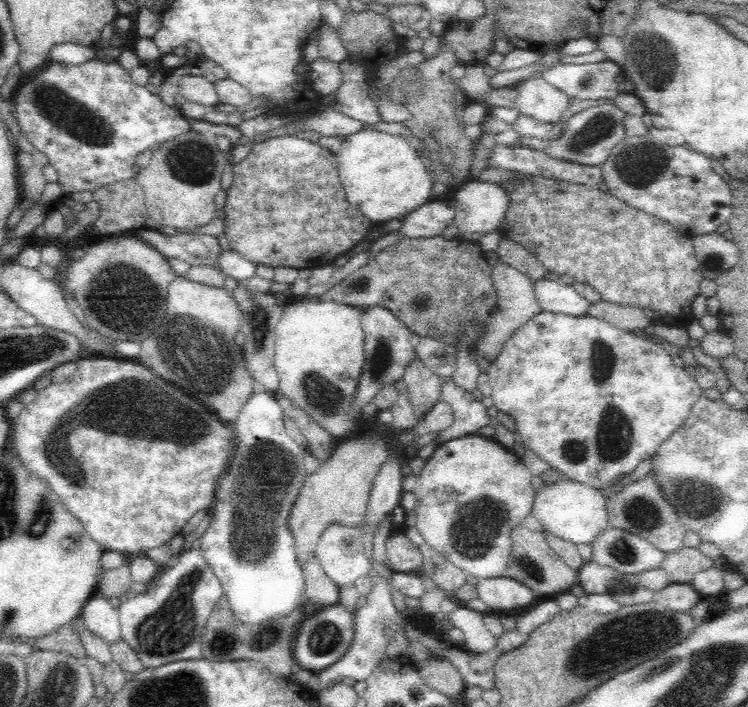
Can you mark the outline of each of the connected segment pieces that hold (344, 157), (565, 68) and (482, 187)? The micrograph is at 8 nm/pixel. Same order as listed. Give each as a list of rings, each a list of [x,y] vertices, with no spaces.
[[[364,129],[345,136],[340,150],[334,154],[339,162],[339,177],[349,204],[358,209],[372,222],[387,222],[393,218],[403,218],[416,207],[433,199],[430,189],[432,179],[422,156],[402,135],[392,135],[383,131]]]
[[[609,59],[590,64],[558,62],[545,70],[543,76],[548,83],[564,91],[575,101],[602,100],[614,98],[622,92],[616,78],[625,76],[625,70]]]
[[[466,180],[454,192],[453,206],[455,207],[454,222],[458,227],[458,236],[471,241],[477,241],[487,232],[499,230],[506,214],[509,196],[498,183]]]

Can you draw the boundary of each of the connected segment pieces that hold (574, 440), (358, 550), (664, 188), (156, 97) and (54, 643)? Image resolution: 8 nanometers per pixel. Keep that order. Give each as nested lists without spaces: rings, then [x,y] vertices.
[[[541,311],[531,320],[524,324],[504,344],[501,354],[490,364],[488,370],[489,382],[491,383],[493,405],[500,411],[506,412],[516,424],[515,432],[520,442],[540,456],[548,463],[558,476],[586,484],[592,488],[606,491],[608,487],[618,482],[624,476],[628,476],[643,460],[650,459],[656,450],[678,427],[681,427],[691,411],[692,405],[698,401],[703,391],[697,381],[688,374],[684,368],[676,367],[672,356],[661,347],[647,338],[635,335],[635,332],[624,331],[596,317],[585,315],[564,315]]]
[[[332,523],[318,539],[315,557],[328,578],[339,588],[355,584],[355,580],[369,573],[359,527]]]
[[[646,132],[644,136],[625,137],[612,148],[610,156],[600,164],[603,180],[609,191],[628,206],[647,212],[670,223],[686,237],[712,234],[732,215],[732,189],[720,174],[712,169],[710,157],[686,145],[674,146],[656,141]]]
[[[97,58],[89,59],[82,64],[66,64],[50,60],[48,66],[40,68],[38,72],[34,72],[32,76],[28,78],[21,78],[14,89],[12,103],[14,104],[15,111],[14,116],[18,119],[18,126],[20,126],[20,132],[26,136],[26,138],[35,146],[35,149],[46,155],[49,160],[49,164],[54,166],[58,173],[58,180],[56,184],[60,186],[61,194],[70,194],[78,191],[92,191],[98,187],[115,183],[124,179],[134,178],[135,173],[132,171],[132,167],[136,164],[136,156],[144,152],[144,150],[155,151],[160,148],[167,140],[176,138],[180,134],[186,134],[186,132],[193,132],[192,122],[188,118],[181,114],[178,106],[166,106],[162,97],[159,94],[152,94],[144,86],[136,84],[118,61],[116,62],[104,62]]]
[[[72,623],[63,624],[62,627],[43,637],[30,641],[29,644],[34,649],[52,650],[75,656],[77,659],[83,661],[88,657],[78,633],[72,627]]]

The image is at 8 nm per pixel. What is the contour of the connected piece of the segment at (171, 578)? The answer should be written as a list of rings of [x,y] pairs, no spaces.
[[[199,548],[182,550],[179,556],[157,573],[147,585],[146,592],[129,595],[129,600],[118,608],[121,638],[132,647],[142,664],[148,668],[158,668],[176,660],[200,660],[201,634],[208,622],[210,613],[222,598],[222,586],[211,566],[205,563]]]

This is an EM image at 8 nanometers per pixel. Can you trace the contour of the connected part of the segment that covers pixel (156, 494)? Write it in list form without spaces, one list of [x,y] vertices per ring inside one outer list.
[[[114,357],[81,358],[77,360],[76,370],[71,378],[64,382],[53,382],[44,390],[38,392],[38,397],[28,403],[20,414],[12,421],[10,442],[18,452],[20,461],[33,475],[50,483],[52,491],[60,497],[68,513],[74,515],[86,528],[86,532],[104,551],[118,551],[129,556],[145,554],[147,550],[166,544],[176,535],[180,535],[186,522],[198,510],[210,508],[215,498],[215,488],[219,476],[232,458],[233,427],[222,420],[218,420],[203,404],[186,396],[180,388],[174,388],[166,380],[158,378],[152,370],[136,360],[116,359]]]

